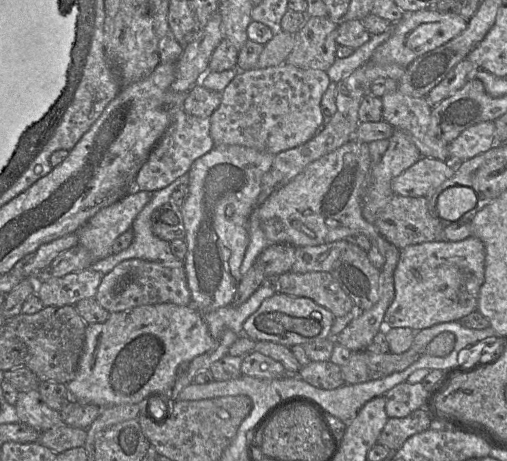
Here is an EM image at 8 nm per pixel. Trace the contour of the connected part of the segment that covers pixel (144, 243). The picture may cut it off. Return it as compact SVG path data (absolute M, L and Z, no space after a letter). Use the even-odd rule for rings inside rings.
M183 175L169 186L155 191L149 203L143 208L132 224L131 231L134 238L126 249L114 253L107 258L94 260L90 269L106 274L117 264L128 259L142 259L158 262L165 267L184 267L183 261L178 259L170 249L170 242L158 238L152 230L152 214L165 203L170 202L171 194L177 186L188 184L188 175Z

